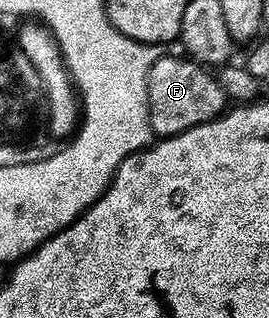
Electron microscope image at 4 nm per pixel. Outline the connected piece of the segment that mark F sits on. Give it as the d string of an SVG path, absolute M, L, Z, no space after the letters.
M166 53L159 60L155 60L155 64L151 64L151 72L147 76L147 104L149 105L149 123L151 124L154 135L160 136L161 138L169 138L173 134L183 132L187 128L195 128L199 124L209 122L213 118L219 117L227 106L227 95L225 95L223 88L217 83L216 77L214 77L214 75L210 73L208 69L206 69L206 67L202 66L201 63L193 61L193 59L188 56L180 57L181 58L176 58L175 55Z

